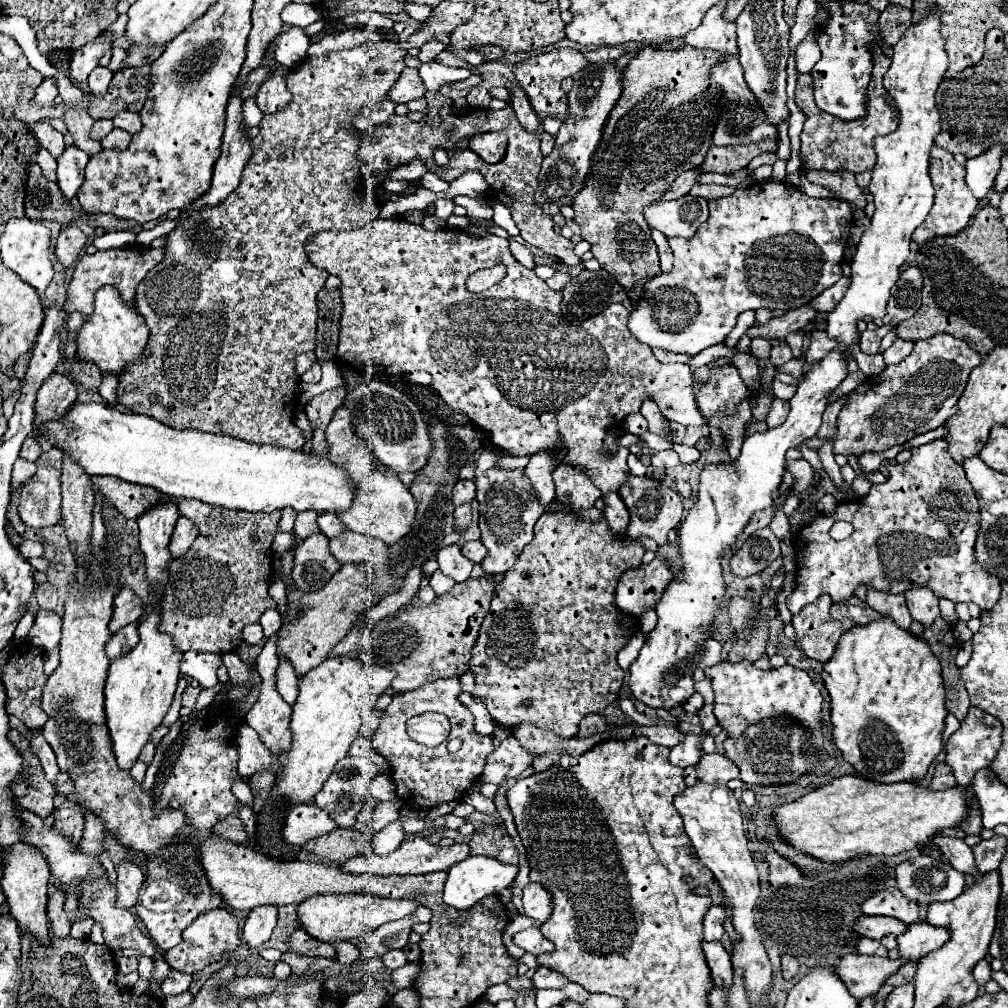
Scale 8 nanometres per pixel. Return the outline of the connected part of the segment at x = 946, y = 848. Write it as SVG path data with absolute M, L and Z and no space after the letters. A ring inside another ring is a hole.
M936 836L934 844L942 850L942 854L950 860L950 864L962 872L962 874L970 874L974 876L976 880L982 878L982 874L978 872L976 868L976 860L974 860L974 854L972 854L972 848L968 844L964 844L964 840L958 840L958 838L946 838L946 836Z

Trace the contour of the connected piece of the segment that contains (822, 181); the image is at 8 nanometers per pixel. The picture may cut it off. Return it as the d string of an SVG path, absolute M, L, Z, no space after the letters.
M810 170L806 172L806 180L812 184L818 184L822 188L828 188L836 198L844 198L846 202L854 204L856 208L866 208L866 198L861 188L856 186L854 174L850 172L818 172Z

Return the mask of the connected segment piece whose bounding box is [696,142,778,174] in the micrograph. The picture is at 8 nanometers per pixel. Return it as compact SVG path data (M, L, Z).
M778 142L760 144L760 146L710 146L704 162L696 166L698 172L718 172L718 174L734 174L750 164L752 158L766 150L776 150Z

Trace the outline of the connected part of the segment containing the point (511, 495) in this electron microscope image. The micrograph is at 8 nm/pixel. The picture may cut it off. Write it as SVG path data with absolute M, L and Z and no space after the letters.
M482 450L476 460L476 498L480 502L480 532L482 544L488 548L488 556L482 560L482 570L490 576L504 574L518 560L522 548L532 540L532 528L544 508L534 500L534 488L526 480L522 470L502 470L498 466L498 450Z

